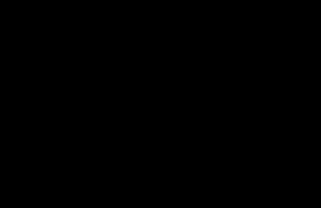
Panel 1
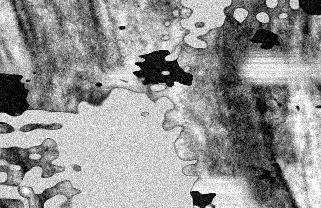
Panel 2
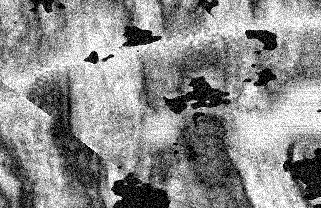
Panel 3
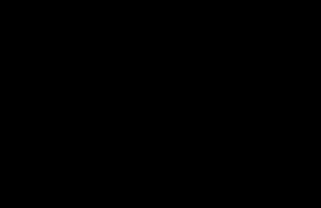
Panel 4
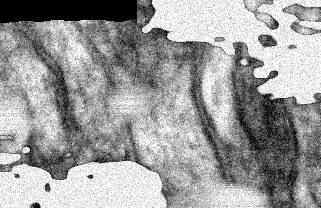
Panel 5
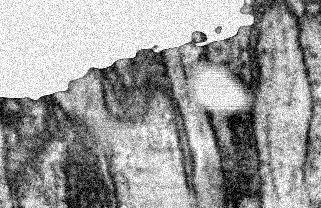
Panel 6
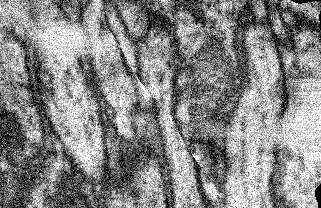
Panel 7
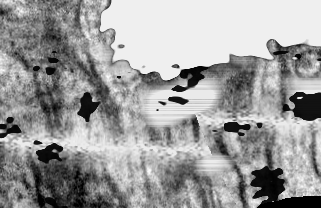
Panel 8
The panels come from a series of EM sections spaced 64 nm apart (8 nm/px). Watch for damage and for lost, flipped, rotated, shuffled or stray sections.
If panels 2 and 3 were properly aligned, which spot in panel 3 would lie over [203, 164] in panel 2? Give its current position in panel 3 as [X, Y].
[147, 150]

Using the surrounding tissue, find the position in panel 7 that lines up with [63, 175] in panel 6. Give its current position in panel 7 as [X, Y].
[48, 189]

